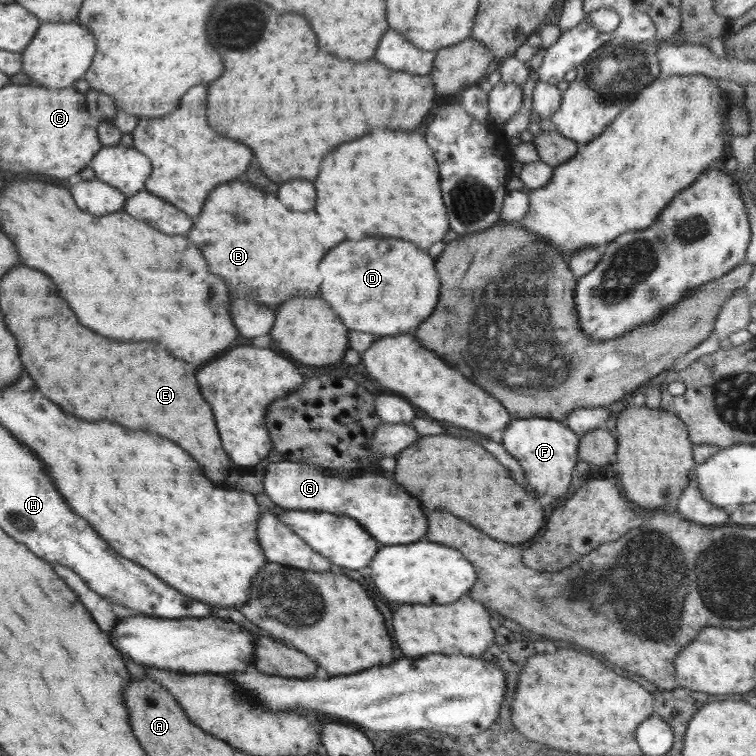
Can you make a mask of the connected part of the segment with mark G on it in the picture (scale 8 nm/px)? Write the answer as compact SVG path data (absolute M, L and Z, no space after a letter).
M294 461L270 463L264 470L264 492L274 504L298 511L322 511L346 515L357 520L381 545L420 541L428 532L428 520L420 502L402 490L379 465L366 466L350 478L335 476L326 468Z

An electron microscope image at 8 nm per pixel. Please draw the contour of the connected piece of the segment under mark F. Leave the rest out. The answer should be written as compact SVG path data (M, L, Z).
M528 418L528 420L516 420L512 422L506 430L504 430L504 438L502 444L506 446L508 454L512 454L524 474L526 474L526 482L540 494L546 494L558 498L568 494L570 482L572 482L572 472L574 466L579 461L577 456L578 442L580 436L573 430L570 430L561 421L554 419Z

